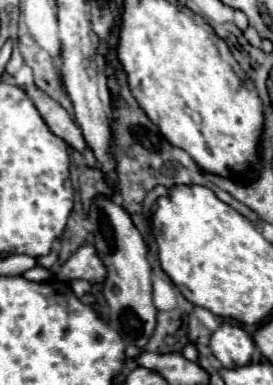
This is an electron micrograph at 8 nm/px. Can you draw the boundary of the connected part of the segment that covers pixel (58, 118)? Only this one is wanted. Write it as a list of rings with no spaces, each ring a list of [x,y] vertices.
[[[31,88],[31,90],[29,90],[29,96],[33,98],[39,114],[43,116],[45,124],[53,130],[53,134],[57,134],[57,136],[63,138],[69,146],[73,146],[75,150],[79,150],[89,166],[97,166],[95,154],[93,154],[93,150],[89,148],[89,144],[85,142],[81,128],[79,128],[77,122],[61,108],[61,104],[57,104],[55,100],[51,100],[45,92],[41,92],[41,90],[37,90],[37,88]]]

